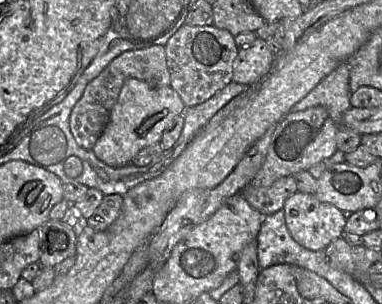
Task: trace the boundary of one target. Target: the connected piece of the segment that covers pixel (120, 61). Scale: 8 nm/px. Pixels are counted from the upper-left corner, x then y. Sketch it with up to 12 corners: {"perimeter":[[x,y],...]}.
{"perimeter":[[165,46],[125,51],[88,83],[69,117],[93,148],[127,78],[170,86]]}

